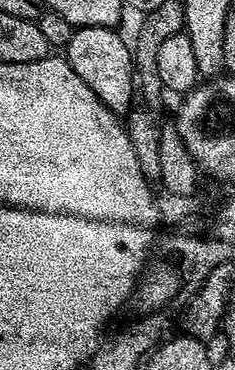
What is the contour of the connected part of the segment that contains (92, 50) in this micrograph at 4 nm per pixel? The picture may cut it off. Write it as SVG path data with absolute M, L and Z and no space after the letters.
M78 28L64 49L64 59L80 74L84 88L92 90L100 102L115 114L130 112L136 100L136 77L132 51L120 42L112 28Z

